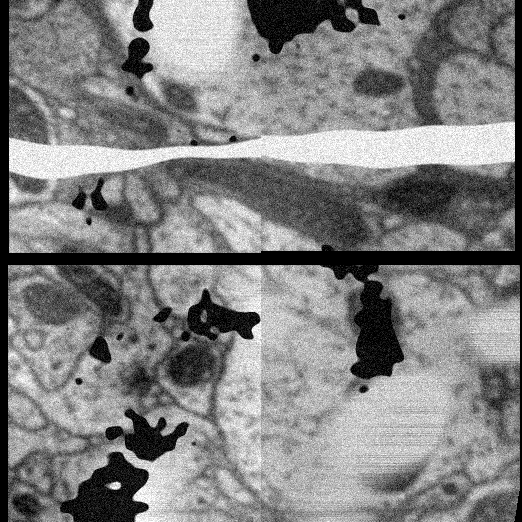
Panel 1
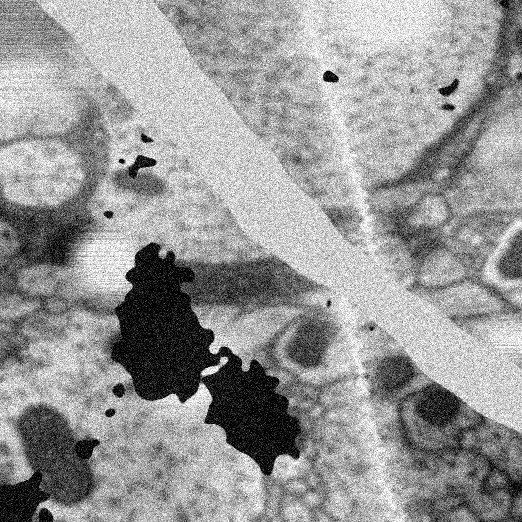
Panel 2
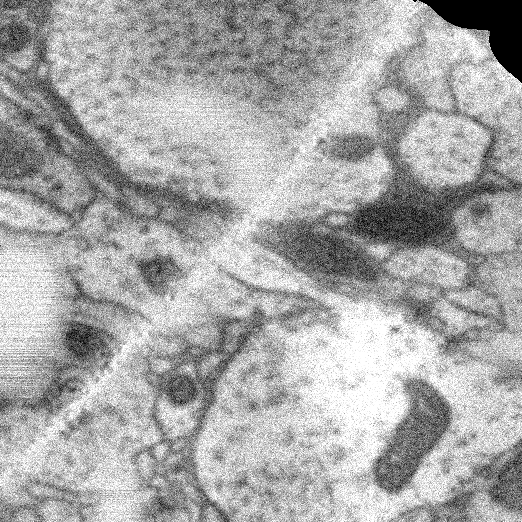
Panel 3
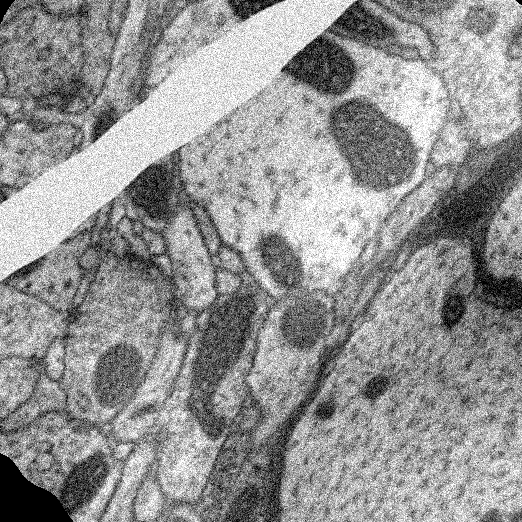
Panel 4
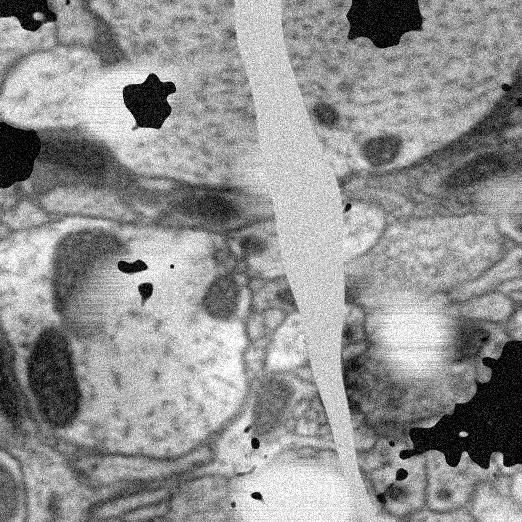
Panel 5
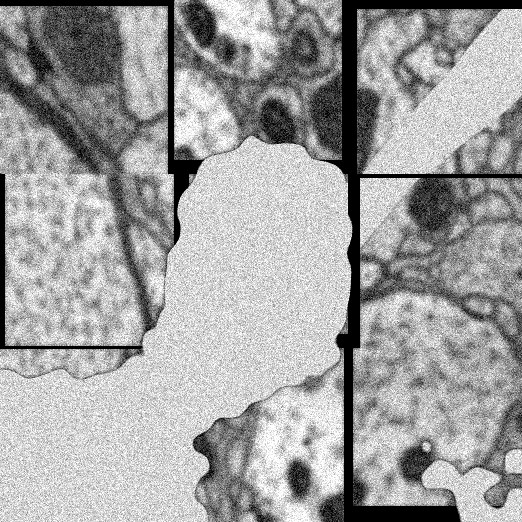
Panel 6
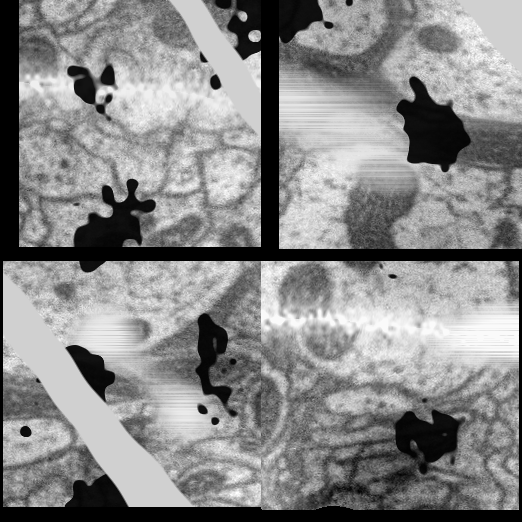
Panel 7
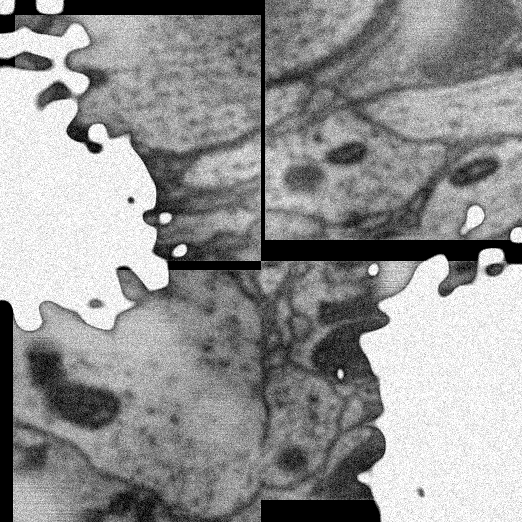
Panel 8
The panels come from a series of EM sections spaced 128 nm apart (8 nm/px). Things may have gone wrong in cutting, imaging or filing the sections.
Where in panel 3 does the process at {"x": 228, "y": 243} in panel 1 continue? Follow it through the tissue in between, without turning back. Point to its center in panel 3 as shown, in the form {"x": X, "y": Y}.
{"x": 227, "y": 300}

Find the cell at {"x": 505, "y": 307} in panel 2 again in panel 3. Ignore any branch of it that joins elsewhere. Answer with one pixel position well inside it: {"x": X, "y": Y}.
{"x": 106, "y": 318}

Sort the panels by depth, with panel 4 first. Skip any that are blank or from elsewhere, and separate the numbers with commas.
4, 5, 7, 1, 2, 3, 6, 8

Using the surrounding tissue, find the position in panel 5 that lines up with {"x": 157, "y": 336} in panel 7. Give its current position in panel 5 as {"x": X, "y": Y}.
{"x": 414, "y": 147}

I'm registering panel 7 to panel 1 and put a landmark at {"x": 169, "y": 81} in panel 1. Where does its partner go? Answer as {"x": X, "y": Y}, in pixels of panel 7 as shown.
{"x": 138, "y": 323}

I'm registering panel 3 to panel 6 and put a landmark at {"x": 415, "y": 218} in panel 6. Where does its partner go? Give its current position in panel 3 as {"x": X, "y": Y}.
{"x": 121, "y": 452}

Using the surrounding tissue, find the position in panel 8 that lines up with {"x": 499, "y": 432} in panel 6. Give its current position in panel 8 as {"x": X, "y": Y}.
{"x": 139, "y": 478}

